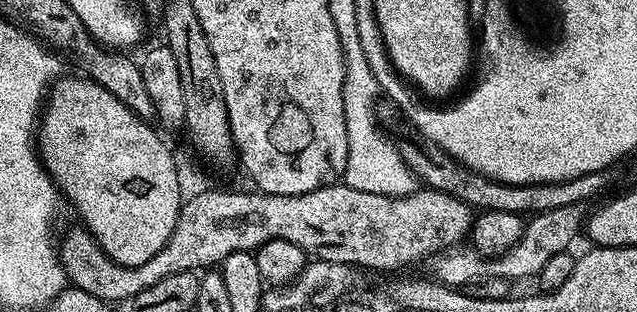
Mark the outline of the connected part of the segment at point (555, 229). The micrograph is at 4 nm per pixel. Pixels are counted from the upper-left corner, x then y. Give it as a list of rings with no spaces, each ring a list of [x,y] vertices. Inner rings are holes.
[[[584,205],[551,208],[542,214],[532,215],[526,221],[523,236],[519,240],[519,244],[515,244],[515,248],[511,248],[511,252],[498,258],[487,259],[479,251],[474,250],[472,245],[448,246],[441,253],[433,255],[428,263],[428,266],[430,265],[428,273],[436,281],[450,288],[469,288],[472,287],[469,286],[472,282],[477,282],[480,278],[485,277],[536,279],[541,273],[543,264],[547,264],[547,260],[551,260],[551,256],[572,247],[571,244],[576,240],[577,234],[579,238],[582,233],[586,217],[587,210]]]

